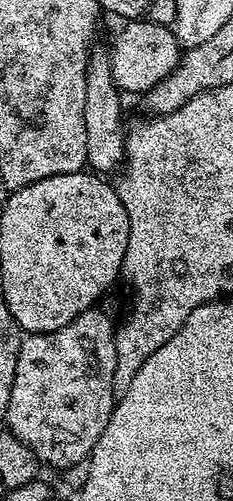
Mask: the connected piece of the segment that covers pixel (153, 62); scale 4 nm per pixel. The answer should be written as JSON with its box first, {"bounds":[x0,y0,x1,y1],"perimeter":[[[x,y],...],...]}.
{"bounds":[109,18,180,94],"perimeter":[[[149,18],[125,21],[121,25],[114,44],[109,45],[110,61],[112,62],[112,78],[123,93],[138,92],[145,94],[156,86],[180,62],[180,45],[173,31],[164,25],[158,25]]]}

